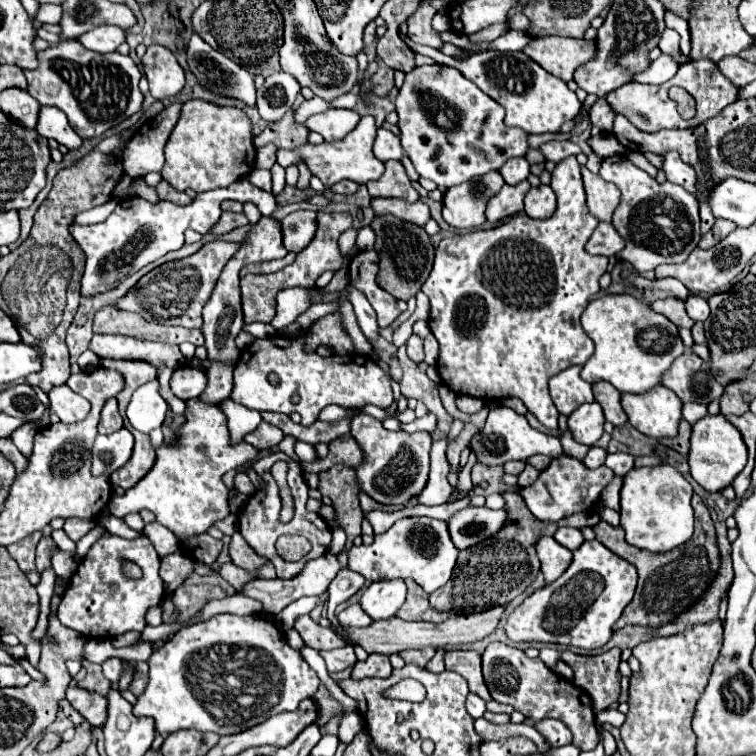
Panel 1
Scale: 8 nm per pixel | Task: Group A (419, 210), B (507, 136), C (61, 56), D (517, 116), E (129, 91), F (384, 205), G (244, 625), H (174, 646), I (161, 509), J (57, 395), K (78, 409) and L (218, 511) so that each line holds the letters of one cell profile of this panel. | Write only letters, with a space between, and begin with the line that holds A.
A F
B
C E
D
G H
I L
J K

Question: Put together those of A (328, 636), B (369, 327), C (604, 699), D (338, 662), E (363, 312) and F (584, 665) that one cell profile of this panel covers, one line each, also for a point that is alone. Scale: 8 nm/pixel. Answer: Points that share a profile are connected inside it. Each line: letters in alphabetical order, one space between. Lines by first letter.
A
B E
C F
D

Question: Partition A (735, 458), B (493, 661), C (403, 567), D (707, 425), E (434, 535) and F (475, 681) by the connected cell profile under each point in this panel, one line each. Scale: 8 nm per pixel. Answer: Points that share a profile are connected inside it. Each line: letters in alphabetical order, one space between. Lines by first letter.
A D
B
C E
F

